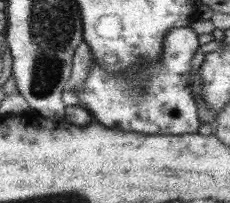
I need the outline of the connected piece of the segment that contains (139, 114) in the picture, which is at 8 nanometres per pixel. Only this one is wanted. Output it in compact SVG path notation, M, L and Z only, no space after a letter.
M183 26L182 28L173 28L167 32L164 39L163 51L161 59L155 64L148 64L146 69L132 71L126 75L112 75L106 73L100 64L96 64L92 60L90 64L89 74L84 81L84 85L78 87L79 105L90 111L94 117L94 123L100 123L108 128L117 131L128 131L144 133L145 135L187 135L199 132L201 125L198 119L198 106L194 101L194 95L190 87L188 87L188 77L190 77L190 69L195 52L200 47L200 38L192 27Z

